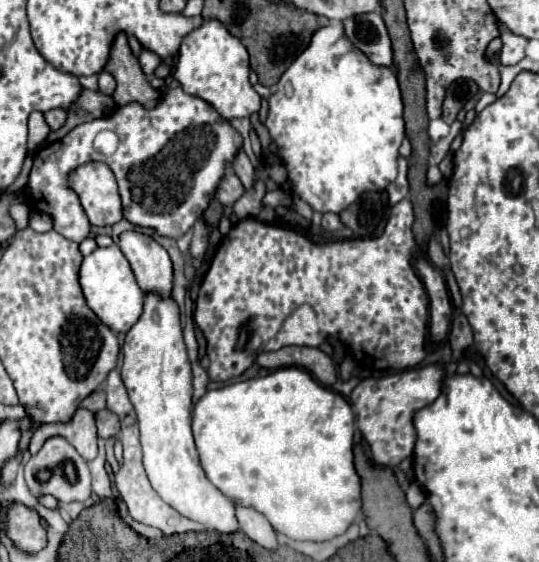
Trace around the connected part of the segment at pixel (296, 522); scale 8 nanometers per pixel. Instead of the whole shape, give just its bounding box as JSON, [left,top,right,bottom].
[193,368,361,542]

